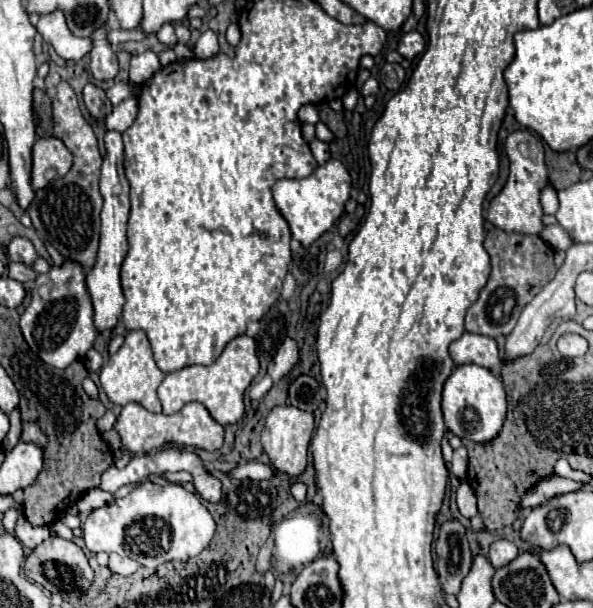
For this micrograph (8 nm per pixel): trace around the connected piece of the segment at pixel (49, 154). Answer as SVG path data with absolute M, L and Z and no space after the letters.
M56 137L38 139L32 151L32 187L42 189L48 185L46 171L56 169L58 177L64 177L72 167L72 153Z

